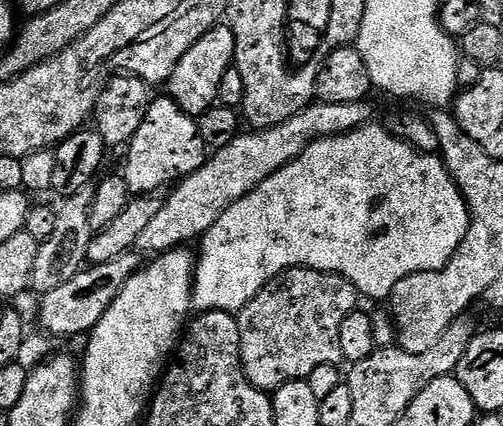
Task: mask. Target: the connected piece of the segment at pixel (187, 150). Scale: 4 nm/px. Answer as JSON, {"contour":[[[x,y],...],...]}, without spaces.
{"contour":[[[162,95],[158,101],[157,98],[150,100],[147,119],[143,123],[143,127],[139,127],[139,131],[135,131],[135,135],[129,140],[127,152],[129,154],[125,157],[123,176],[130,194],[133,195],[156,194],[161,191],[157,189],[163,188],[164,185],[172,186],[174,183],[182,181],[184,177],[190,177],[195,171],[199,171],[207,160],[207,148],[200,137],[198,122],[188,113],[184,113],[168,95]]]}

